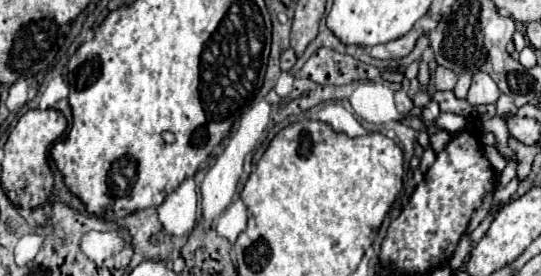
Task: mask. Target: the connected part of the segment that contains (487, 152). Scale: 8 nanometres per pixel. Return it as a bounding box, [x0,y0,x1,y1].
[482,145,506,173]

